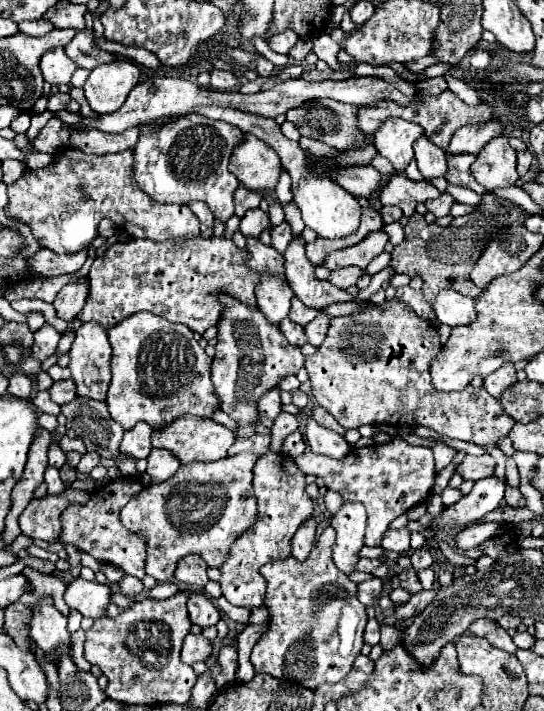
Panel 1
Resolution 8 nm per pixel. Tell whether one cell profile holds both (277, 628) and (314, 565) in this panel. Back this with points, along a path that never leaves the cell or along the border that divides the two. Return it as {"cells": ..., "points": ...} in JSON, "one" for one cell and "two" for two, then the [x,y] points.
{"cells":"one","points":[[283,627],[306,610]]}

